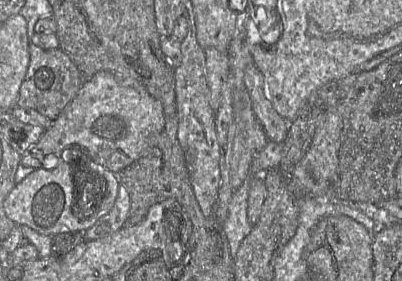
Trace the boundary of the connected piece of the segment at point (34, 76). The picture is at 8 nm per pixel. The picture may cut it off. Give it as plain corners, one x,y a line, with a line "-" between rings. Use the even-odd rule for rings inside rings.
30,43
29,57
16,106
34,109
53,121
76,96
84,79
74,62
60,48
45,50

